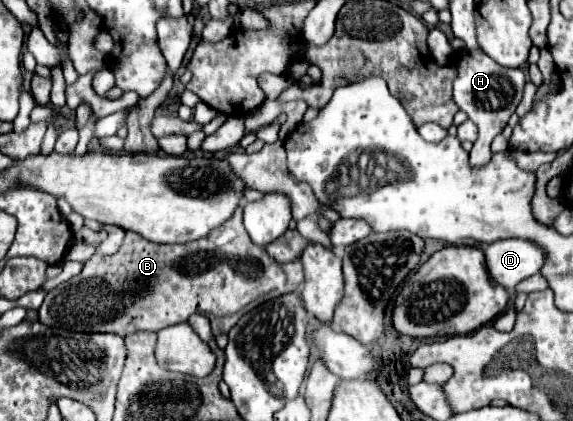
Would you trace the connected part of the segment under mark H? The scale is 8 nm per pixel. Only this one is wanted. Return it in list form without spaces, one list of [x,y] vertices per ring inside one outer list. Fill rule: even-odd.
[[[463,48],[461,52],[457,52],[453,56],[453,62],[459,68],[459,76],[453,84],[453,98],[457,106],[469,116],[469,120],[473,120],[479,128],[479,138],[471,150],[471,166],[483,166],[491,158],[491,150],[489,150],[491,140],[503,132],[509,116],[515,112],[517,104],[523,98],[525,72],[521,68],[499,66],[485,52],[469,50],[469,48]]]

